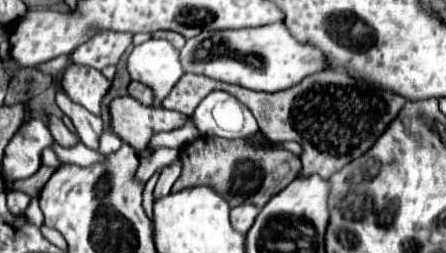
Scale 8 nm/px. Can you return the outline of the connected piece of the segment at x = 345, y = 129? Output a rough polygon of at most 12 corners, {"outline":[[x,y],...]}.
{"outline":[[346,71],[278,93],[186,73],[162,101],[192,117],[216,89],[256,117],[296,141],[302,173],[362,157],[406,99]]}

